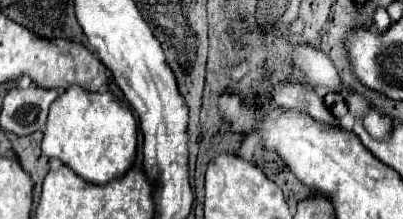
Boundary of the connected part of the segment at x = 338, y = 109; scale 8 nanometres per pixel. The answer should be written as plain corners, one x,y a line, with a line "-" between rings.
329,93
323,97
325,99
325,105
327,109
335,115
335,117
343,117
347,113
347,105
345,105
345,99
341,95
335,95
335,93

